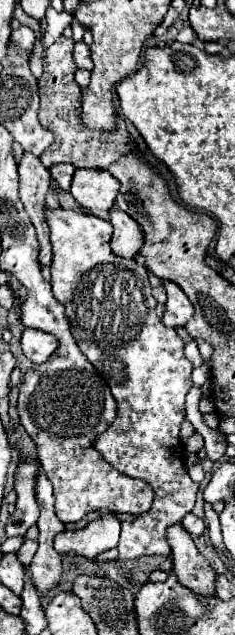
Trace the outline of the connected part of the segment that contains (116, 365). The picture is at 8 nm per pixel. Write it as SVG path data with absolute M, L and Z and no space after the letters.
M44 209L44 215L50 227L50 243L52 243L52 265L50 265L52 293L66 307L66 317L70 319L70 329L80 345L80 351L104 377L118 405L114 423L96 439L94 447L120 473L128 477L144 479L154 491L154 501L150 511L122 525L118 559L135 559L143 555L170 557L166 529L174 523L180 523L180 519L194 509L194 501L198 493L198 485L188 477L188 471L184 467L184 447L178 437L180 423L186 417L184 397L192 387L190 373L194 369L184 355L186 343L184 339L178 337L176 329L168 329L162 323L162 319L158 319L158 315L154 313L156 299L150 293L150 281L144 263L124 261L112 255L110 251L112 225L108 221L96 215L86 215L66 209Z

